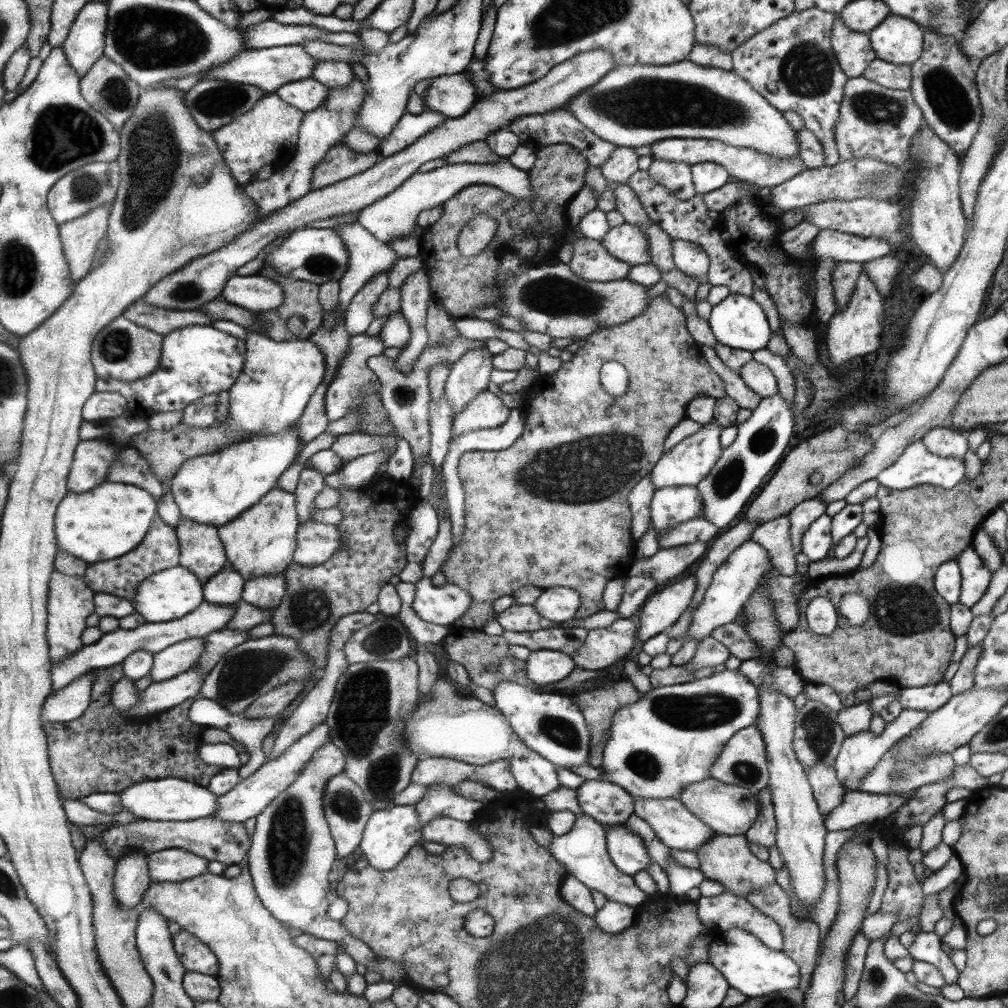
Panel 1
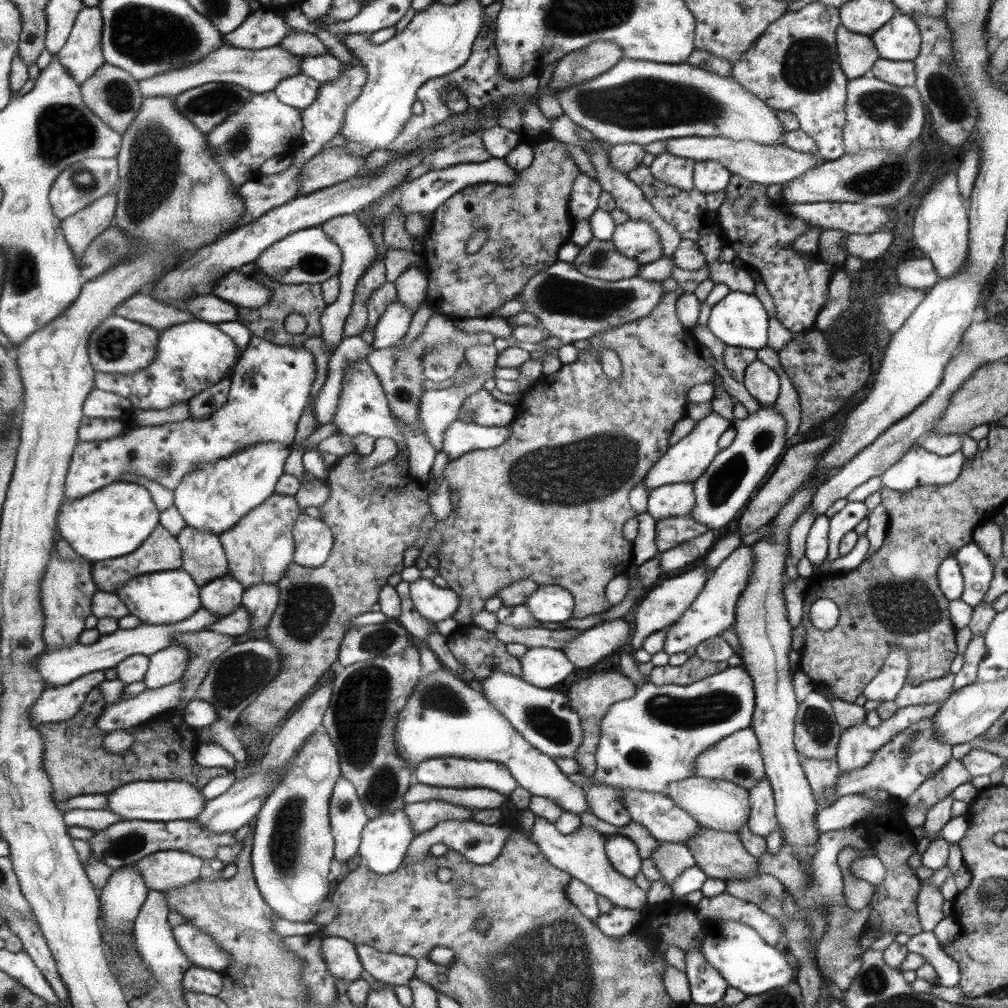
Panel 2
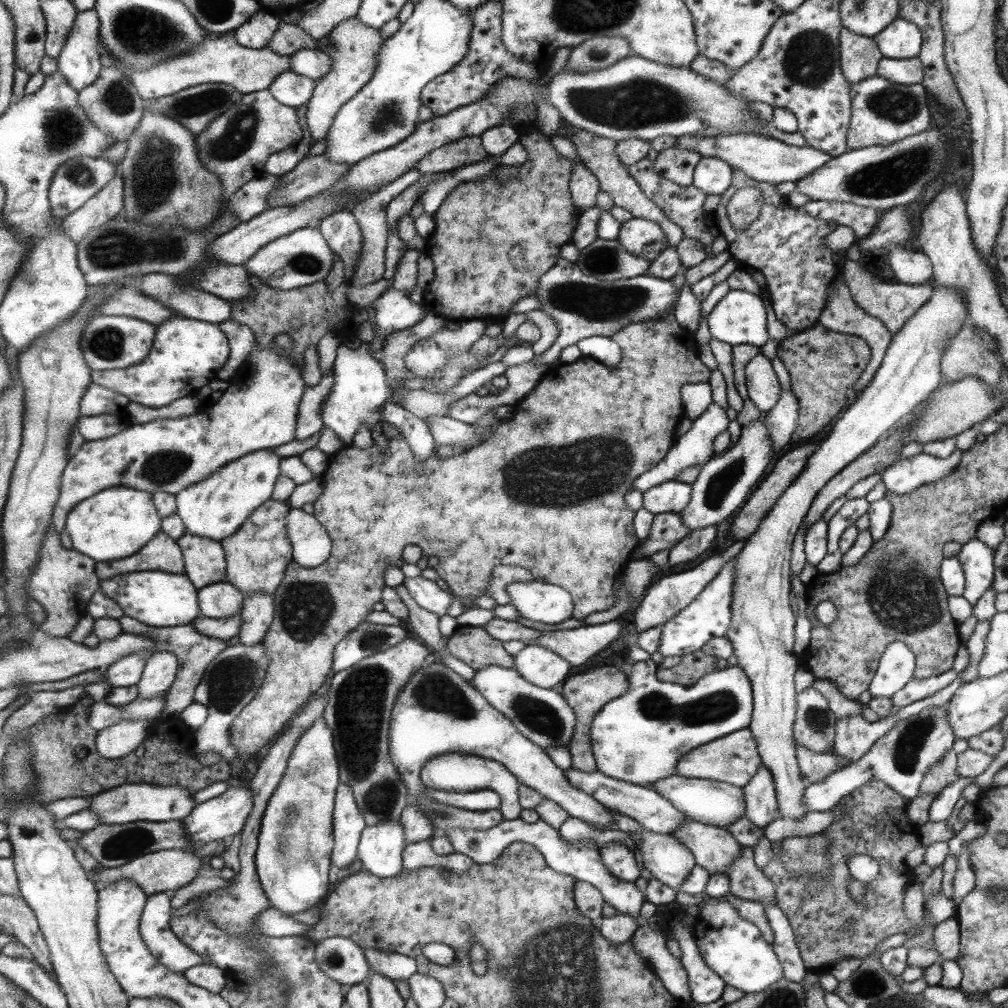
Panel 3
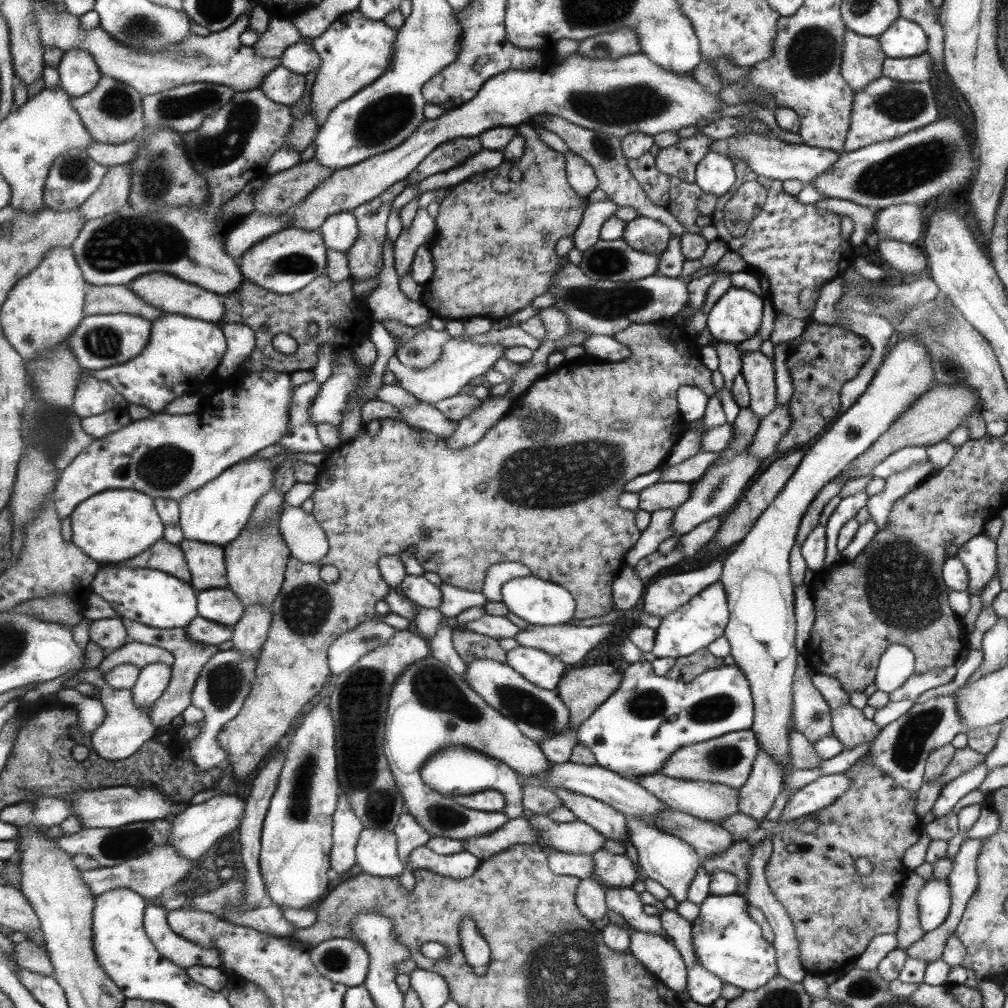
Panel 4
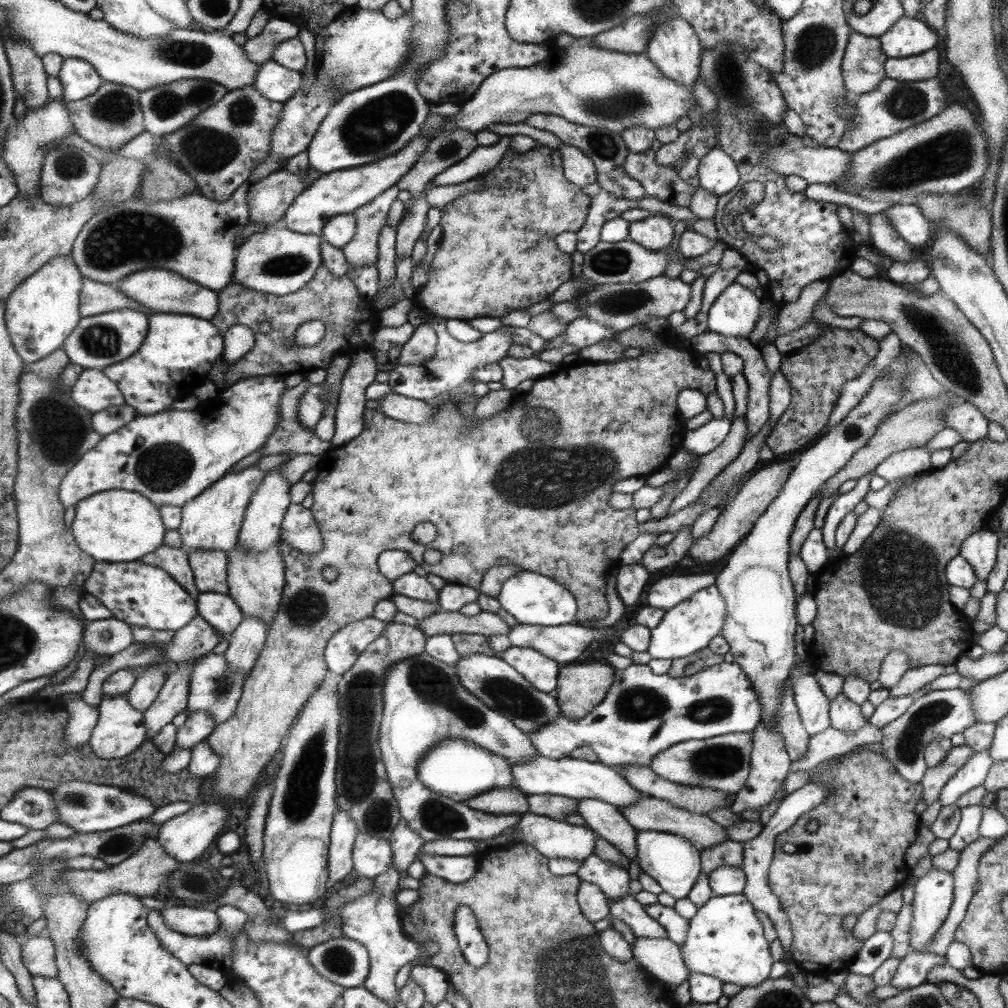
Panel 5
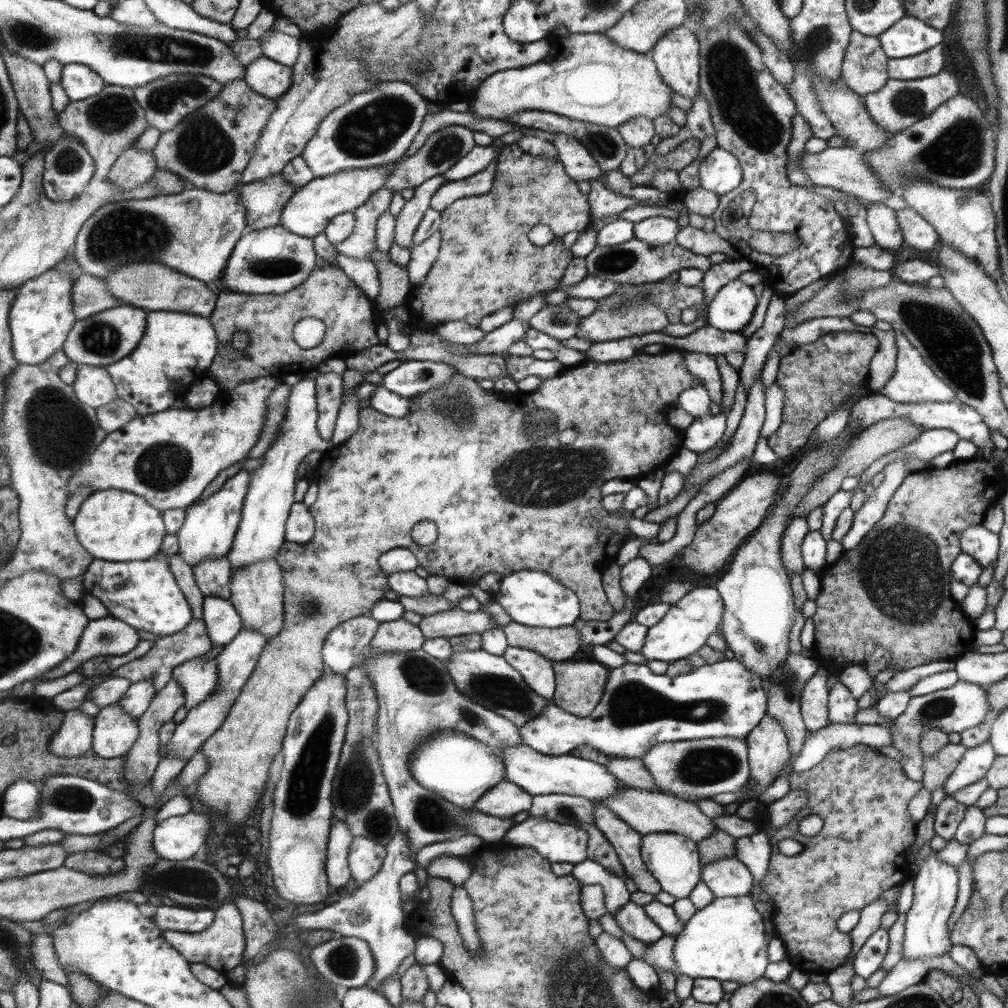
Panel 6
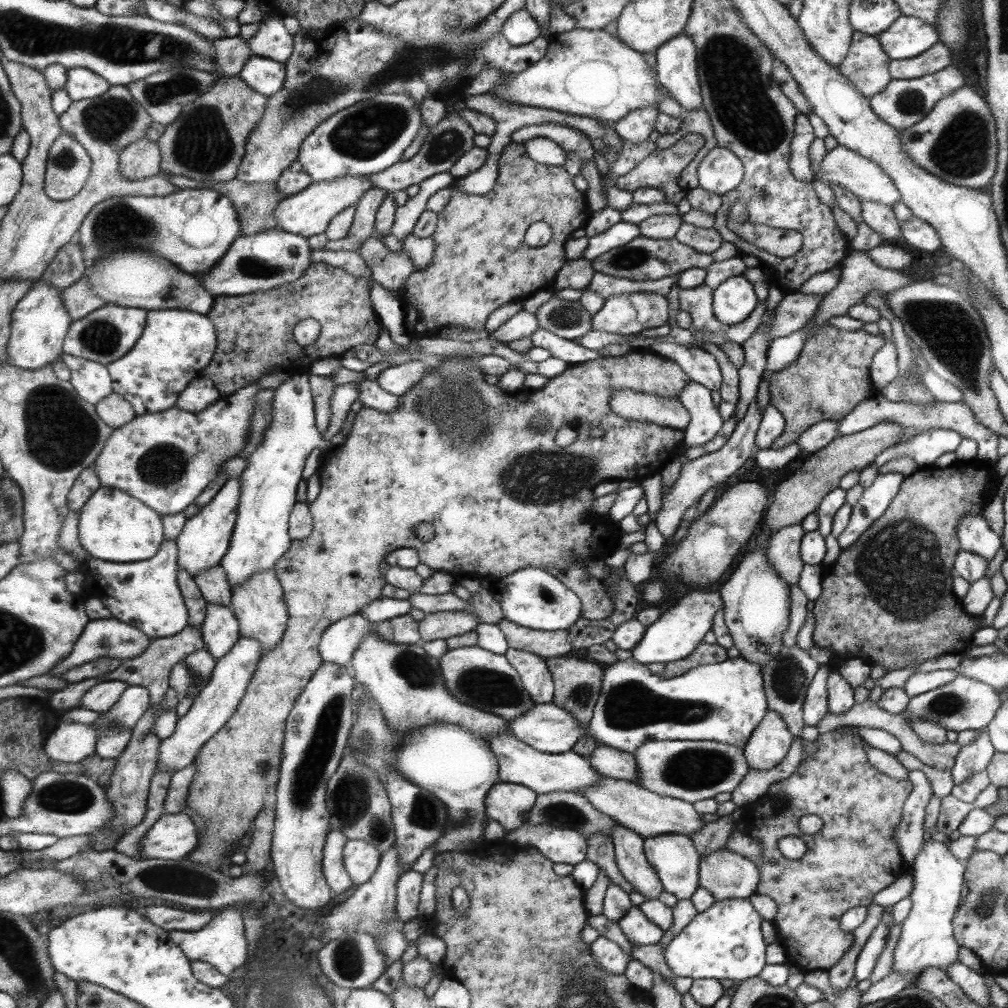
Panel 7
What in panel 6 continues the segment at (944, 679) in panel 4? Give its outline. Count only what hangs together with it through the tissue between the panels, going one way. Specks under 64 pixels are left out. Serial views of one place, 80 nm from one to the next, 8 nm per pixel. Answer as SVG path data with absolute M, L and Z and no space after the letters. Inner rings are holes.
M935 660L927 664L907 669L897 670L894 675L884 684L885 692L908 692L916 680L921 680L936 672L953 670L954 660Z

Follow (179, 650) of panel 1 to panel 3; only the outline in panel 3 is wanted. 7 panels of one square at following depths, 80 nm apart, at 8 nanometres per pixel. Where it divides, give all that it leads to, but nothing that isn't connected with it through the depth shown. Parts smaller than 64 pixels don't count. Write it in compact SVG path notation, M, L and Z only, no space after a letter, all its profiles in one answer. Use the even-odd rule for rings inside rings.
M159 652L148 658L144 675L138 684L140 697L153 698L167 694L180 671L179 657L173 652Z

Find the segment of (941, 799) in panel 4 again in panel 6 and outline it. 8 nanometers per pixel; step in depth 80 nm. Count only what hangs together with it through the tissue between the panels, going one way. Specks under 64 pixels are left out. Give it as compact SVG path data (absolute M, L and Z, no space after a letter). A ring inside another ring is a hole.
M989 741L965 749L964 756L957 763L956 770L948 776L944 783L943 793L945 793L945 797L951 797L955 791L985 777L995 757L995 751Z

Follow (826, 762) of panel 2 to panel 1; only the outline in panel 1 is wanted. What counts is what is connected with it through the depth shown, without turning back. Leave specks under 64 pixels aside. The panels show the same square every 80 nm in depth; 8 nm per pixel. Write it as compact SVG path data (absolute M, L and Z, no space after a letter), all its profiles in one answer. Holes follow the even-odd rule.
M814 764L808 769L808 783L812 788L812 796L819 805L822 816L837 808L844 798L843 785L839 785L832 766Z

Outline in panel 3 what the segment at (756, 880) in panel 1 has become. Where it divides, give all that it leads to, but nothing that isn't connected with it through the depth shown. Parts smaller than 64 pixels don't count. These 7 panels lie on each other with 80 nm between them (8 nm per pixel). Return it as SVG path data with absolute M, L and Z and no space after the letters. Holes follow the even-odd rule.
M686 818L682 825L674 832L673 836L693 855L697 866L704 868L708 873L725 873L728 864L740 855L740 845L731 837L726 828L717 828L700 821Z

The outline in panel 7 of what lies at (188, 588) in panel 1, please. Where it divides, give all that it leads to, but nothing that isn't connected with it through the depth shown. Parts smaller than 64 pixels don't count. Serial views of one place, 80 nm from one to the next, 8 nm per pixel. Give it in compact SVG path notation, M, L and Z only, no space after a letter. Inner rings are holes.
M166 540L161 546L160 552L157 552L152 559L141 563L115 563L91 558L84 565L83 573L86 580L83 587L91 592L91 596L96 596L93 598L101 599L113 613L113 617L139 628L152 640L176 636L190 625L190 612L178 582L180 575L178 558L179 546L177 540Z

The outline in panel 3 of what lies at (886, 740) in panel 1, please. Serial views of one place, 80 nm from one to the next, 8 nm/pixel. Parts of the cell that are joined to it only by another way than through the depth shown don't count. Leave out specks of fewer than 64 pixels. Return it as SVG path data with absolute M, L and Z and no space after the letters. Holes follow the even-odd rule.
M956 677L949 686L942 688L932 694L923 698L923 700L916 700L910 702L907 706L902 706L896 713L888 714L886 717L878 718L875 722L867 722L861 714L850 714L850 716L844 716L843 718L837 718L834 726L835 738L834 745L832 746L833 753L841 758L845 758L846 762L853 763L859 760L864 754L875 744L876 740L885 736L889 730L891 730L898 720L907 720L912 716L915 716L923 708L937 708L938 706L944 706L946 702L951 698L951 695L957 690L957 687L961 684L960 678Z

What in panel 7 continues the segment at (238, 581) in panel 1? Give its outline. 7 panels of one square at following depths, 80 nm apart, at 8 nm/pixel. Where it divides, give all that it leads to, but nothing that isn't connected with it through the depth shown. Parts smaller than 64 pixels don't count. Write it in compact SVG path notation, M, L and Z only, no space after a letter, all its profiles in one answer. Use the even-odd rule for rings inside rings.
M207 603L204 622L200 624L204 649L214 659L227 655L240 639L239 621L230 607Z

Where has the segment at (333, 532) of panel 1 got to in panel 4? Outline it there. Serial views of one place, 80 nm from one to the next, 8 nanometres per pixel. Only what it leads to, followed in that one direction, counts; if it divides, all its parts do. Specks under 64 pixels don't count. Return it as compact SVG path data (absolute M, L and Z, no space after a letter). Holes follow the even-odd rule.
M284 504L281 509L277 528L280 528L281 540L285 541L292 558L303 565L319 563L328 552L328 544L319 524L312 514Z

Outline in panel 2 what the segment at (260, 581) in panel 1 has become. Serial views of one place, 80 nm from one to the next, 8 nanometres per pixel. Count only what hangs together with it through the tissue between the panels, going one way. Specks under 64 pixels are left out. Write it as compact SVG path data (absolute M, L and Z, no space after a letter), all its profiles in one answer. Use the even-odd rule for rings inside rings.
M255 584L244 591L243 605L252 618L248 631L265 628L277 608L279 596L276 584Z

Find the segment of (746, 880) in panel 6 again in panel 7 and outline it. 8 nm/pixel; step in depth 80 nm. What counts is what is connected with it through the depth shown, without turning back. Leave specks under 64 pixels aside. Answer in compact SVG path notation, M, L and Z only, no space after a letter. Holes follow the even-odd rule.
M726 848L713 851L707 856L701 854L699 859L698 883L705 887L705 890L708 890L715 900L748 898L748 896L756 894L755 887L757 886L759 875L752 862Z

